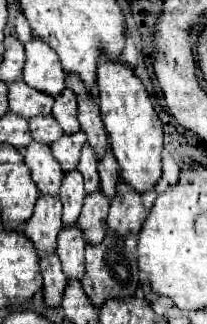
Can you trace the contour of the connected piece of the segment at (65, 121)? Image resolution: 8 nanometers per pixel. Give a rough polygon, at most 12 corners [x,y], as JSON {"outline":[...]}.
{"outline":[[65,89],[53,105],[53,117],[73,135],[77,127],[77,99]]}

